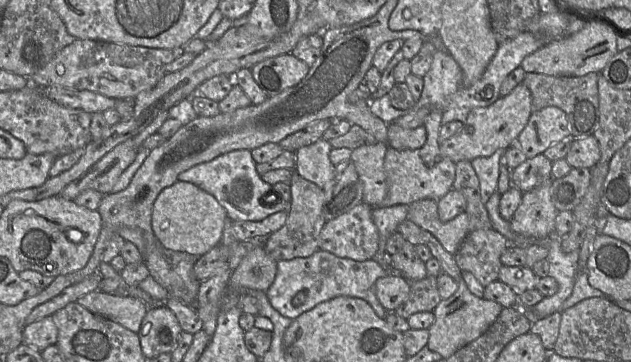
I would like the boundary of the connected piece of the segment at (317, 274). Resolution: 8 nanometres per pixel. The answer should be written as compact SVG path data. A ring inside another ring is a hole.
M318 249L309 257L278 261L275 279L266 293L273 308L291 320L337 296L363 299L379 318L385 319L387 310L381 305L375 294L375 282L386 275L388 275L387 271L374 259L355 261L349 258L340 258L330 252ZM303 290L306 290L307 295L304 303L294 306L292 303L294 296Z

